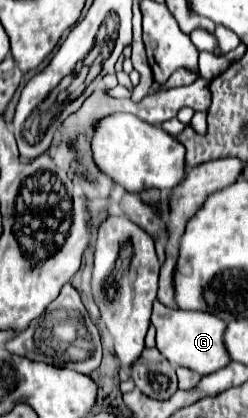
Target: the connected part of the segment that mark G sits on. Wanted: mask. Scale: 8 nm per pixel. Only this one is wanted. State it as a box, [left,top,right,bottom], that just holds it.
[152,301,232,375]

